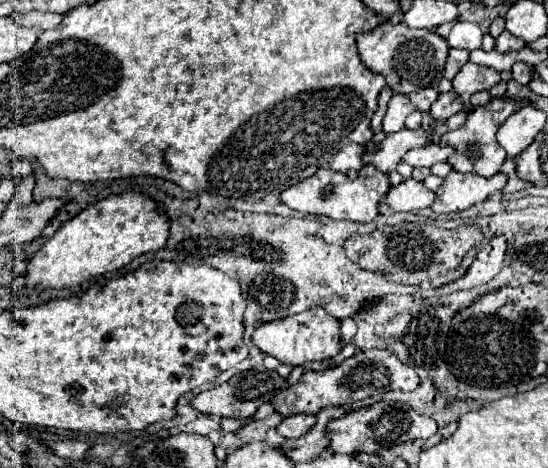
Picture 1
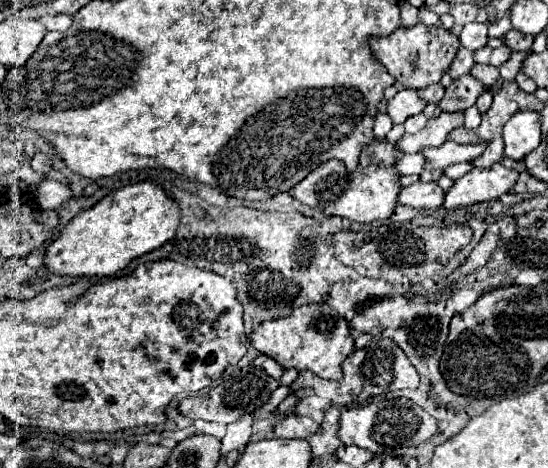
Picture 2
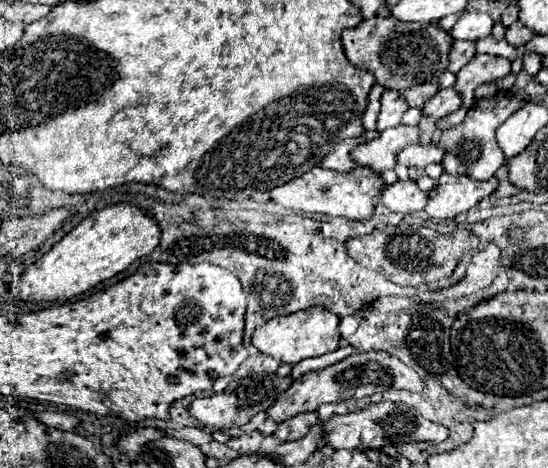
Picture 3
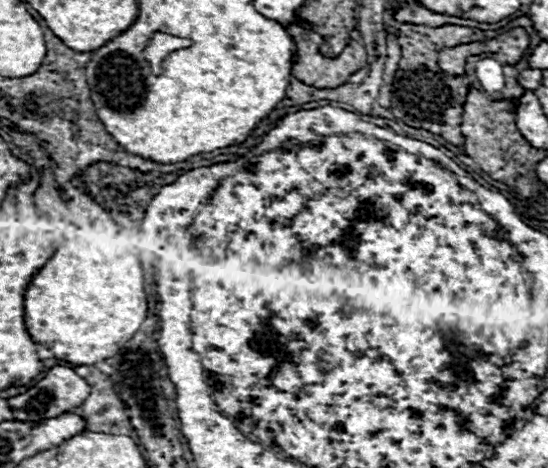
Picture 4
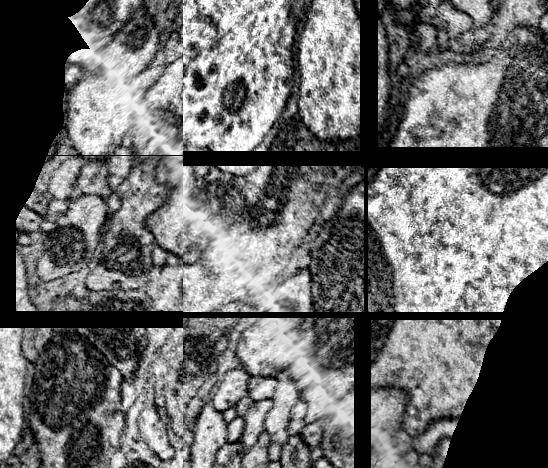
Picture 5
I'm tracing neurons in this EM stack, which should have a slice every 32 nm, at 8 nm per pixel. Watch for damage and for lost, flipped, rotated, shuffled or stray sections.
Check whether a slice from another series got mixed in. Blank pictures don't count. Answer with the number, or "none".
4

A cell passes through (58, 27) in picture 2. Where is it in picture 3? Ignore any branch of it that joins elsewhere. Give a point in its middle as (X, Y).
(14, 11)

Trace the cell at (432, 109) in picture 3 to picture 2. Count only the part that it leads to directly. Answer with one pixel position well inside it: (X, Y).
(464, 93)

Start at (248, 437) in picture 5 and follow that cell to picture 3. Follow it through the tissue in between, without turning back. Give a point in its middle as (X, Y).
(413, 156)

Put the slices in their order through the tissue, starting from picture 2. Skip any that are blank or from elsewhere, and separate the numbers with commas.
2, 5, 1, 3

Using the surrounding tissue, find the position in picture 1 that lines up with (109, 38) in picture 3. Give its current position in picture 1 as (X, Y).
(109, 43)

